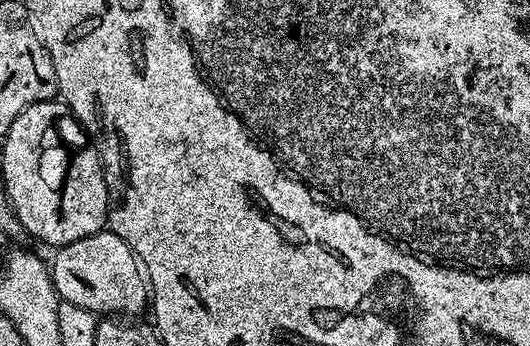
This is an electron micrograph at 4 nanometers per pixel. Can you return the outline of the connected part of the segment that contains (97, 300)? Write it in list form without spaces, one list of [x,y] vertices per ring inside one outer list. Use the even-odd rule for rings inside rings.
[[[105,228],[94,236],[86,236],[82,240],[74,240],[74,244],[66,244],[55,251],[56,259],[51,259],[50,273],[56,294],[61,302],[78,304],[78,308],[86,308],[97,316],[132,316],[140,314],[150,306],[150,283],[142,269],[142,263],[136,253],[117,234]]]

